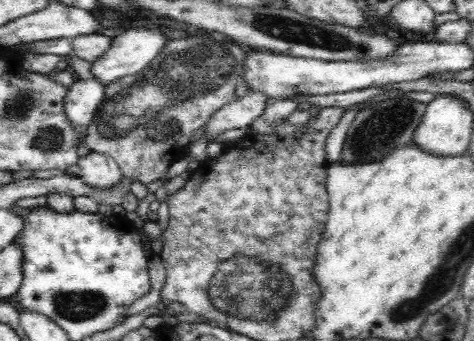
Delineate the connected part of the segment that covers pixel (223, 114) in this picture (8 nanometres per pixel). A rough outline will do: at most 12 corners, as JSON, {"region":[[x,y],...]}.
{"region":[[248,90],[206,121],[214,142],[226,130],[250,126],[264,112],[267,94]]}

